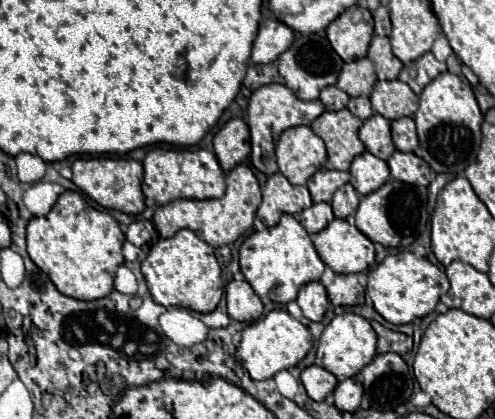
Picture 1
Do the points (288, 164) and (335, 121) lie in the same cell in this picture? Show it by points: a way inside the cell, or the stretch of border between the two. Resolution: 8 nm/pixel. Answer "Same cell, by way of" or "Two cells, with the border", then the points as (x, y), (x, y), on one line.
Two cells, with the border (310, 126), (313, 129), (313, 132), (315, 132), (317, 136), (320, 136), (323, 139), (323, 142), (327, 147), (327, 160), (324, 167)

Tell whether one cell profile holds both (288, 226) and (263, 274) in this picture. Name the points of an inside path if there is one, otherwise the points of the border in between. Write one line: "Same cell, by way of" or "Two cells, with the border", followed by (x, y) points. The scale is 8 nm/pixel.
Same cell, by way of (284, 246), (270, 269)

